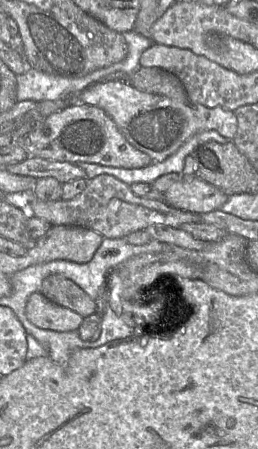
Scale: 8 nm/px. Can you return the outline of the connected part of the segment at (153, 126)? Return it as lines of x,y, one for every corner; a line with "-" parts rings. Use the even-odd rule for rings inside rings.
102,81
92,84
78,94
78,101
103,109
125,139
148,154
153,162
164,161
199,132
216,130
229,141
233,141
238,129
234,111
222,107
209,108
192,102
177,102
162,95
143,92
128,81

